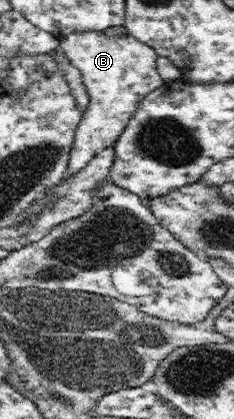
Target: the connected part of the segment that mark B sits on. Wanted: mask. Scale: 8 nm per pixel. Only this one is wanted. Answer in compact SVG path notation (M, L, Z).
M102 31L72 33L61 40L59 47L70 63L80 70L90 97L88 108L83 111L75 131L69 164L61 184L80 171L99 151L115 145L143 98L158 89L163 79L157 70L155 49L129 34L114 37Z

